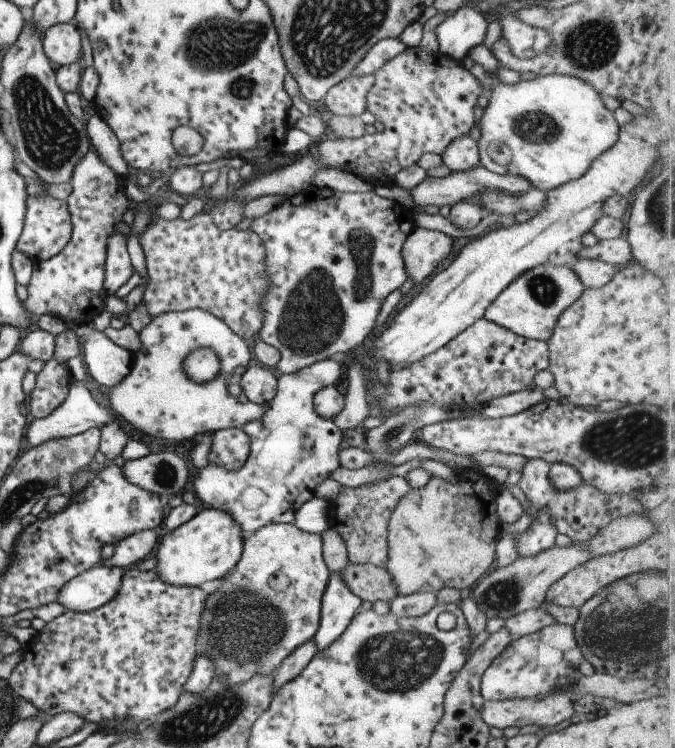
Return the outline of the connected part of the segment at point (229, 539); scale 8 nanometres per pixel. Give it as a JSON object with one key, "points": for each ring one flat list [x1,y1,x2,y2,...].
{"points":[[206,507,196,513,190,522,185,522,159,540,158,550,155,552,158,564,153,569,154,574,162,582,172,586,199,587,204,582,224,578,242,558,242,536,246,533,230,512]]}

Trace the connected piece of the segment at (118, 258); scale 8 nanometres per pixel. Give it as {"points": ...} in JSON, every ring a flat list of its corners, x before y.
{"points":[[116,232,108,238,106,278,104,278,104,288,108,295,113,294,122,284,126,284,130,280,130,276,134,274,134,267,132,267,125,242,126,240,120,232]]}

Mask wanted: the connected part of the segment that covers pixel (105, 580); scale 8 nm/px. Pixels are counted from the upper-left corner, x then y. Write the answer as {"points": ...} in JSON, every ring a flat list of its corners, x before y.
{"points":[[95,566,70,580,60,590,56,602,70,612,96,610,118,594,124,572,124,567]]}

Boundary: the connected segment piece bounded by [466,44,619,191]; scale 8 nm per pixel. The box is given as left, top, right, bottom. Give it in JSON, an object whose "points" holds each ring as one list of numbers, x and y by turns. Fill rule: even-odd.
{"points":[[486,45,472,46,466,56,492,76,477,143,482,167,499,175,522,177,534,189,549,191,586,174,590,165,618,142,614,111,604,105,601,94,586,80,546,74,514,85,504,84,496,78,500,63]]}

